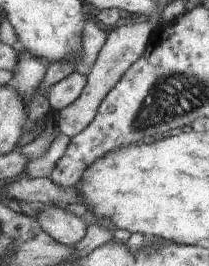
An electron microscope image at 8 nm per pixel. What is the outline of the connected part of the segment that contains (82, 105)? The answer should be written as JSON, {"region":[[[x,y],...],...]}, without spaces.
{"region":[[[137,20],[133,24],[125,24],[118,28],[112,28],[107,33],[104,44],[97,53],[94,63],[85,71],[85,85],[80,91],[79,97],[66,108],[59,111],[57,126],[59,133],[72,138],[75,134],[82,132],[90,122],[96,112],[96,107],[100,101],[108,94],[108,91],[122,78],[122,74],[138,60],[144,52],[146,42],[148,42],[150,32],[158,23],[150,20]]]}

